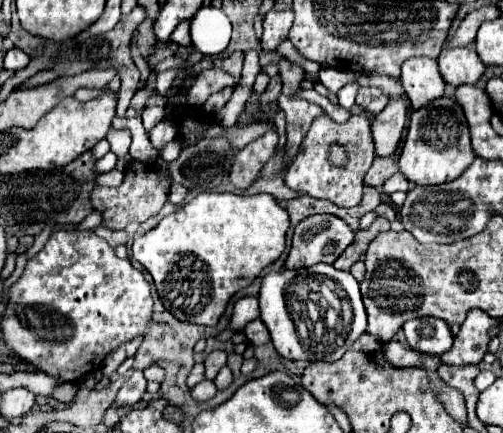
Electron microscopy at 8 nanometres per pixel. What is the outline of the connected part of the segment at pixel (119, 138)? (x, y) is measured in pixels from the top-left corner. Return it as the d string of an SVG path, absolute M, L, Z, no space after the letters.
M110 129L108 131L108 143L110 143L110 151L120 159L122 155L128 153L130 147L130 131L128 129Z

